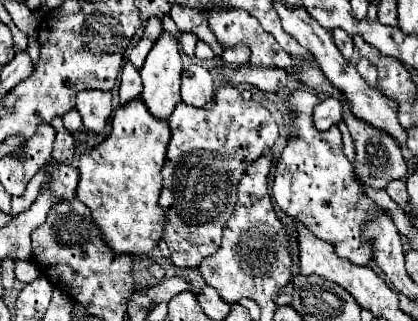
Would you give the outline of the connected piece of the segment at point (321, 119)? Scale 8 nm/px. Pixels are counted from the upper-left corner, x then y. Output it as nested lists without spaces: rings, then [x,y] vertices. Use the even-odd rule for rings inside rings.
[[[324,98],[314,108],[314,124],[318,126],[318,130],[328,130],[334,124],[342,122],[342,110],[344,110],[344,100]]]

